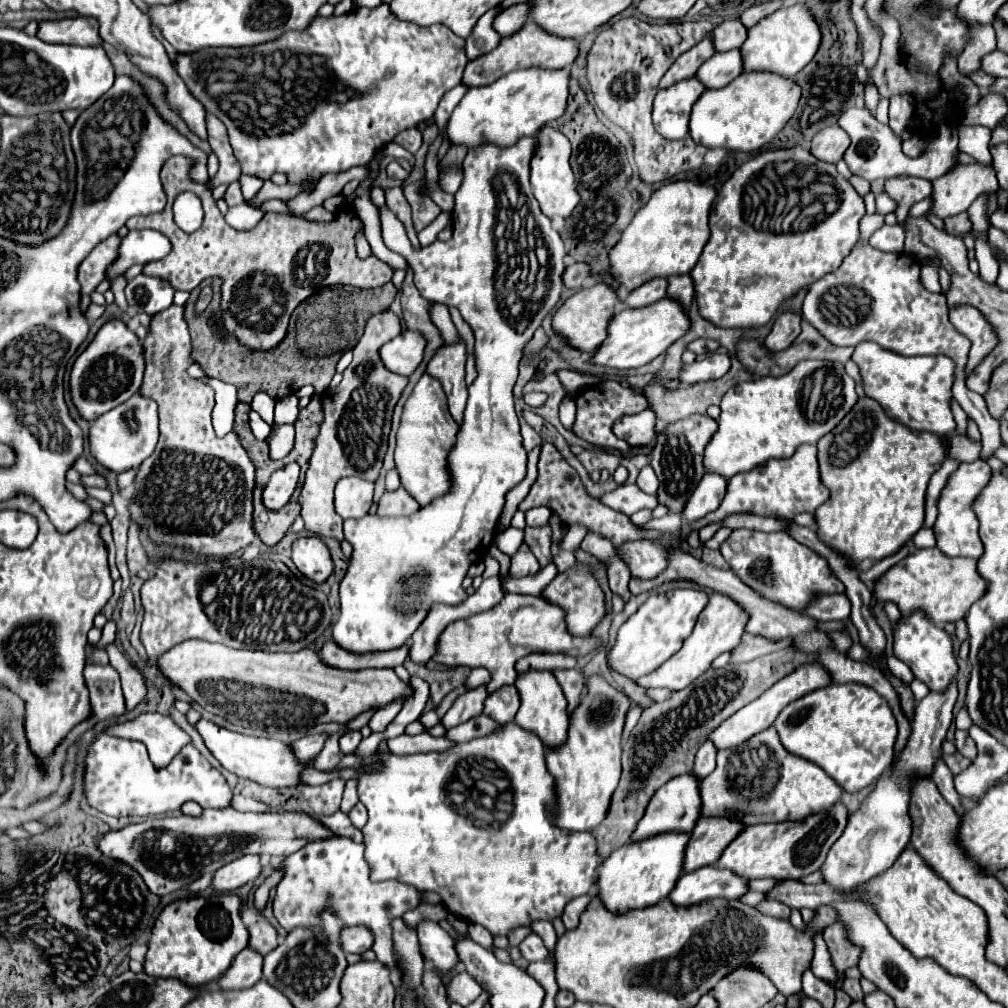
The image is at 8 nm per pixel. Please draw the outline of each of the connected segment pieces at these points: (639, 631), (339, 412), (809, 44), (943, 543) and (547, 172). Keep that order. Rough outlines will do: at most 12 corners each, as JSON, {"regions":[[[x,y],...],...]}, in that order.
{"regions":[[[651,595],[619,629],[607,665],[639,679],[691,635],[709,597]],[[399,317],[367,321],[325,419],[299,497],[305,529],[343,541],[341,477],[379,477],[407,377],[379,347]],[[805,3],[749,29],[745,71],[795,77],[821,29]],[[961,463],[949,477],[933,527],[947,557],[983,551],[973,501],[991,467]],[[545,125],[531,163],[531,187],[549,219],[581,201],[569,139]]]}

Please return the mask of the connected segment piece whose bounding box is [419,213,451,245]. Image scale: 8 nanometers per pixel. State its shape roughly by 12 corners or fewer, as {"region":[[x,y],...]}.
{"region":[[441,213],[419,233],[421,245],[431,245],[451,215]]}

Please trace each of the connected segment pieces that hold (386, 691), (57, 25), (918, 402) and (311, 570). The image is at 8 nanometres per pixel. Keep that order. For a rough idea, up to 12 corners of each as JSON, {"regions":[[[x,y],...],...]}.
{"regions":[[[189,639],[155,659],[241,727],[349,723],[413,687],[319,653]],[[93,17],[37,21],[45,43],[97,45],[99,23]],[[859,343],[865,395],[915,431],[955,431],[953,359]],[[319,537],[291,545],[297,569],[315,583],[333,573],[333,559]]]}

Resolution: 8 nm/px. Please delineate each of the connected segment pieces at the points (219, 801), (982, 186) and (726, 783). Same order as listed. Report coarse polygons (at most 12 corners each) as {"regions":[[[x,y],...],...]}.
{"regions":[[[99,735],[83,793],[113,817],[185,801],[227,809],[225,777],[193,745],[155,769],[141,741]],[[955,167],[933,181],[927,215],[959,215],[995,189],[993,167]],[[775,727],[719,751],[701,815],[805,819],[843,789]]]}

